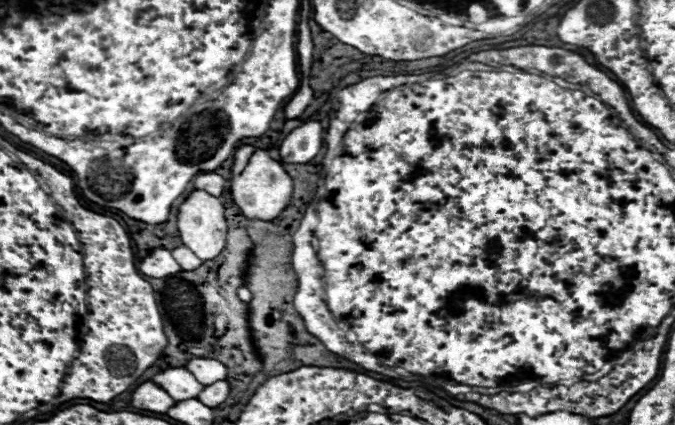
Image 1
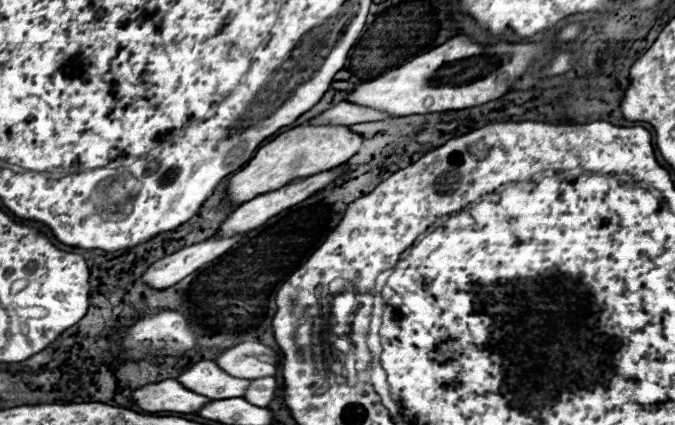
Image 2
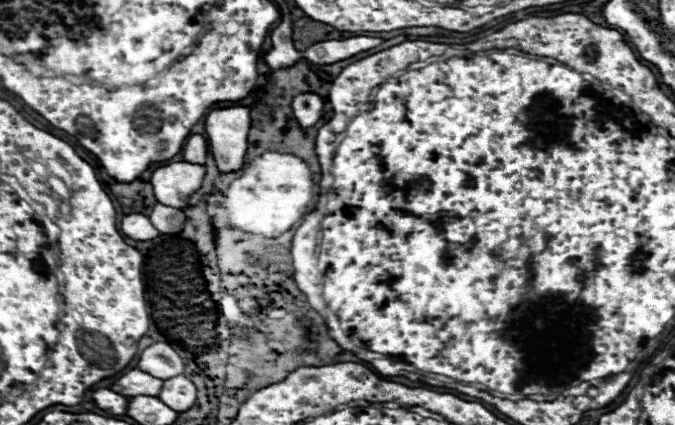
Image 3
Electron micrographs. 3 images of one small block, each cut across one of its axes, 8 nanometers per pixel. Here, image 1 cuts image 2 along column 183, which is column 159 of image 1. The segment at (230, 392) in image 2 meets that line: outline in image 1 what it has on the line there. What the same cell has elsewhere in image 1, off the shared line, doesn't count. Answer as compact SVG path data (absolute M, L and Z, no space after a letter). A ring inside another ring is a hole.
M168 368L152 376L152 380L164 386L164 390L168 390L176 402L180 402L180 398L198 398L198 394L204 390L204 386L186 368Z

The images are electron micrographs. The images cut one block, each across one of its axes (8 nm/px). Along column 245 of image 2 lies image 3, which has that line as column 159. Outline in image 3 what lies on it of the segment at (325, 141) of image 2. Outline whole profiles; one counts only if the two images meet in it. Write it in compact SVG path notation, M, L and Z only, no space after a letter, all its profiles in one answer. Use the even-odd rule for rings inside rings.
M168 162L152 172L154 196L166 206L176 206L184 210L188 198L202 186L206 168L190 162Z

